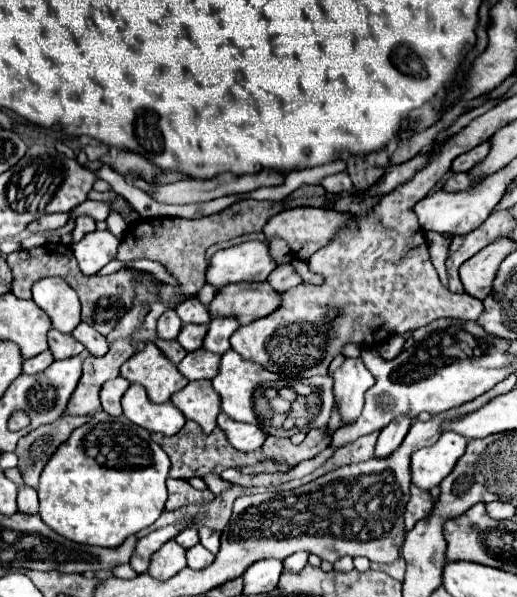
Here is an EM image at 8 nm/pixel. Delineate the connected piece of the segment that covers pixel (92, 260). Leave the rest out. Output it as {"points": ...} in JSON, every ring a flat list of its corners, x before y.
{"points":[[95,230,89,232,81,242,73,244,71,250,79,262,83,274,91,276,97,274,107,262,111,262,117,254,119,238,113,236,109,230]]}

